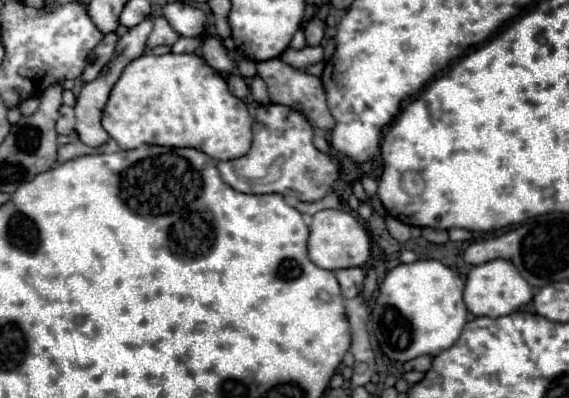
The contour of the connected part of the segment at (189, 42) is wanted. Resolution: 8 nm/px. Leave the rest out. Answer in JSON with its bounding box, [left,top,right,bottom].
[172,37,200,53]

